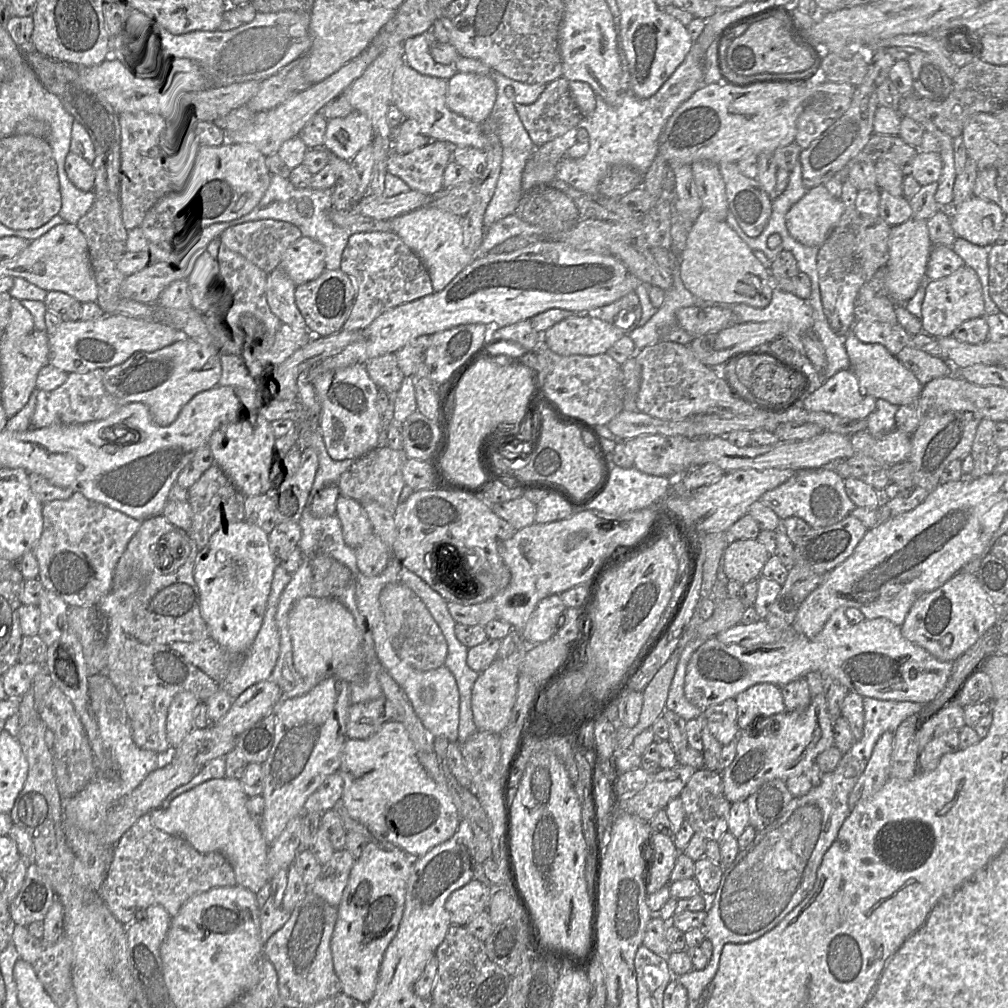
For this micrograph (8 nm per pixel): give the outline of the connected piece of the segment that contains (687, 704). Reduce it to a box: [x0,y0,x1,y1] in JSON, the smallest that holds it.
[666,639,707,721]

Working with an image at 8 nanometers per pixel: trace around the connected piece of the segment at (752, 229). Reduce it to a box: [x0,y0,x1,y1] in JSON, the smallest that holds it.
[718,162,772,237]

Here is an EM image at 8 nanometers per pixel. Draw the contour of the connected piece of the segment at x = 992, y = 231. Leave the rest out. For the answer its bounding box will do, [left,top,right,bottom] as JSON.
[950,196,1006,247]

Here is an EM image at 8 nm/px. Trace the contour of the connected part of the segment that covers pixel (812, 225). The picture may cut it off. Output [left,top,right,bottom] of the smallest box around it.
[785,185,846,248]

